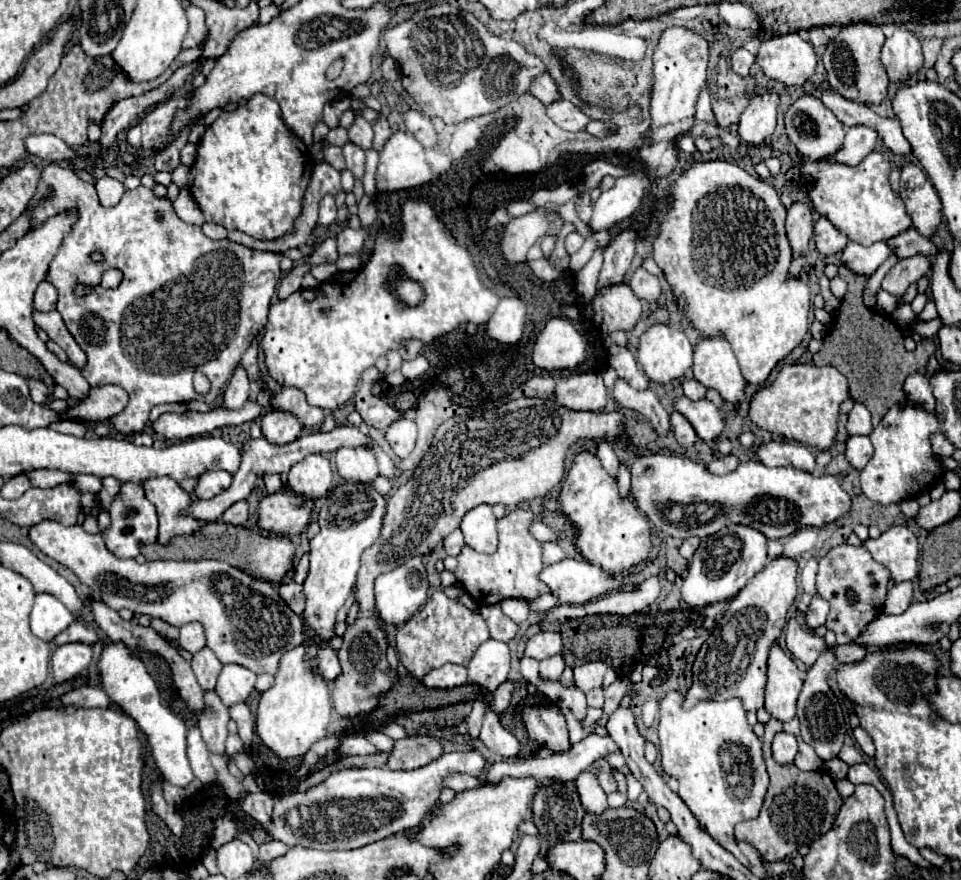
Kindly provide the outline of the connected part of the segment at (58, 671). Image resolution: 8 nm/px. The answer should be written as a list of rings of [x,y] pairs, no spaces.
[[[64,644],[52,654],[52,672],[56,682],[66,682],[82,674],[92,662],[92,646],[88,644]]]

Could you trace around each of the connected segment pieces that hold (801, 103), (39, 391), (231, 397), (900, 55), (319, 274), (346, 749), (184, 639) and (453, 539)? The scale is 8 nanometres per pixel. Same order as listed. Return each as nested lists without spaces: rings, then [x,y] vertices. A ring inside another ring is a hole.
[[[804,94],[798,98],[786,112],[786,134],[792,140],[792,144],[800,150],[802,156],[810,160],[820,160],[824,156],[834,154],[842,140],[844,140],[844,126],[842,122],[812,94]]]
[[[30,378],[30,380],[28,380],[28,386],[30,386],[32,400],[34,400],[36,404],[46,404],[46,402],[48,402],[48,388],[44,386],[44,382]]]
[[[238,364],[232,374],[232,380],[228,382],[228,388],[224,392],[224,406],[236,410],[236,408],[244,406],[244,402],[248,400],[248,394],[250,394],[250,378],[248,378],[244,366]]]
[[[898,26],[894,34],[884,42],[882,64],[892,82],[906,80],[910,74],[922,68],[920,40],[910,30]]]
[[[320,264],[320,266],[312,268],[312,274],[314,274],[320,282],[328,282],[336,272],[338,272],[336,264]]]
[[[364,736],[344,738],[342,746],[340,746],[340,754],[348,754],[348,756],[354,756],[354,754],[368,756],[368,754],[376,754],[376,752],[380,752],[380,750],[376,750],[376,746],[372,742],[368,742]]]
[[[192,622],[192,624],[186,624],[180,628],[180,646],[184,650],[188,650],[190,654],[196,654],[198,650],[204,648],[204,630],[198,622]]]
[[[454,530],[452,534],[448,534],[444,538],[444,550],[446,550],[448,556],[458,556],[462,546],[464,546],[464,536],[462,536],[460,530]]]

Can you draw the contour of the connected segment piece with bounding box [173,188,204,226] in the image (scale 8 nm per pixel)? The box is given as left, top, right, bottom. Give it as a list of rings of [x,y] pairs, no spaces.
[[[187,188],[180,190],[176,202],[173,202],[173,207],[174,210],[176,210],[176,214],[178,214],[184,222],[196,224],[196,226],[202,226],[202,224],[204,224],[204,216],[202,216],[200,208],[196,206],[196,202],[194,202],[194,198],[192,198],[192,194],[190,194],[190,190]]]

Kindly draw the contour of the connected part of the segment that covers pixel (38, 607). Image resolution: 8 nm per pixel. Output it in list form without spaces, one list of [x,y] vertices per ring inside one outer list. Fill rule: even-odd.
[[[36,594],[36,602],[30,614],[30,628],[34,636],[44,642],[52,642],[72,622],[72,612],[58,598],[52,594]]]

